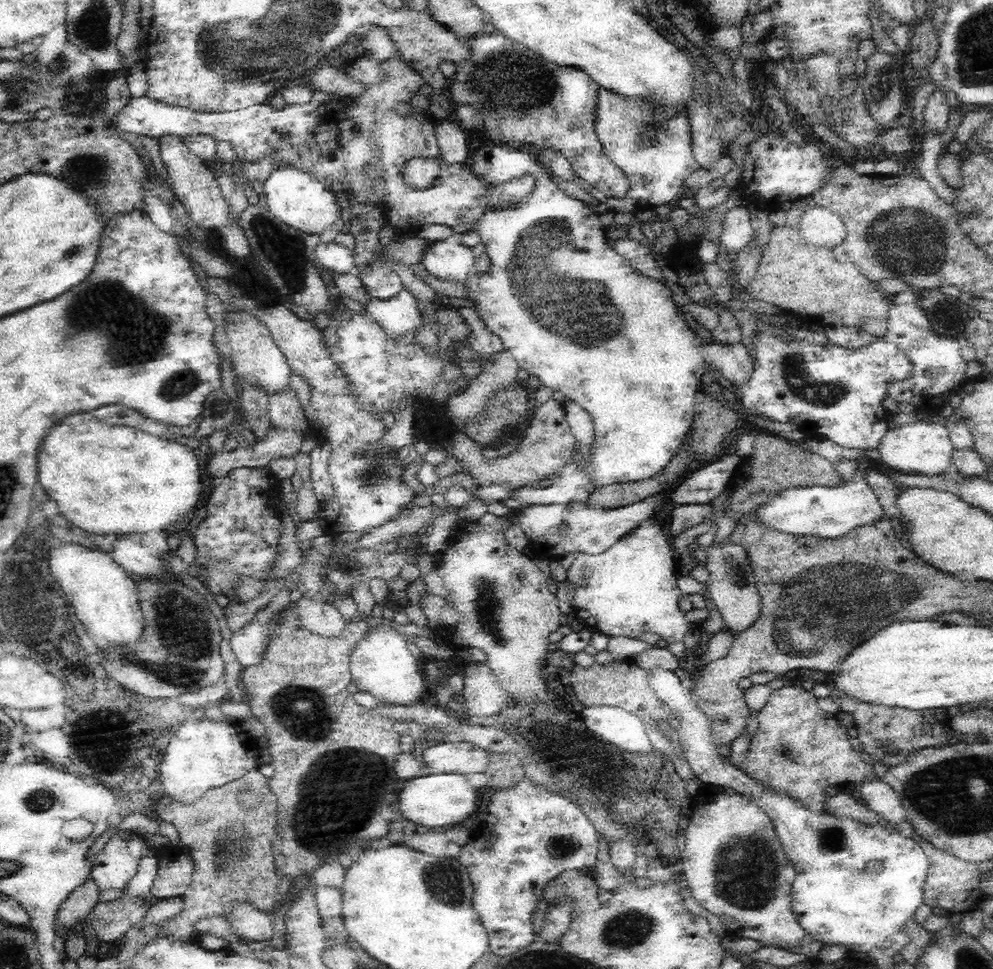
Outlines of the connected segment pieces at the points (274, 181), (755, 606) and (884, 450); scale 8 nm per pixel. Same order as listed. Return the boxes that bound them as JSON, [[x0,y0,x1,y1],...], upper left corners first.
[[264,166,339,234],[700,536,760,632],[875,418,953,474]]

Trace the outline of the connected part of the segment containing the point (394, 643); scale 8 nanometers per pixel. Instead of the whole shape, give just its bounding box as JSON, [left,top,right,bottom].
[349,625,425,706]

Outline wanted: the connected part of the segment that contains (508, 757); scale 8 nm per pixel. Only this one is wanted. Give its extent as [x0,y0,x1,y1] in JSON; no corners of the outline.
[484,752,525,790]

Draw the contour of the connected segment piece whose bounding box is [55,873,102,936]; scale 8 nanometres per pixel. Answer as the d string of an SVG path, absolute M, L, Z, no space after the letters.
M90 873L84 884L75 888L70 896L60 904L55 922L55 934L63 936L66 929L78 927L92 908L100 902L100 892L102 892L100 885Z

